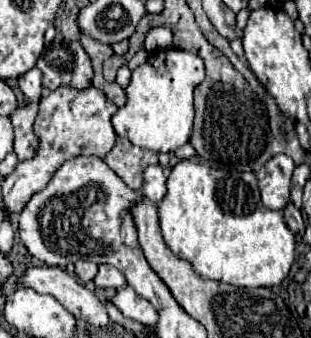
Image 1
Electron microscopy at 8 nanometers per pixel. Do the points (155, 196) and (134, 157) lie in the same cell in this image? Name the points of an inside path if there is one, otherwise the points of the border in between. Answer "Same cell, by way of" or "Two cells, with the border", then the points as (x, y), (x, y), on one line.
Two cells, with the border (140, 192), (143, 184), (143, 173), (145, 172), (145, 169), (147, 169), (147, 167), (150, 167), (151, 165), (159, 164)

